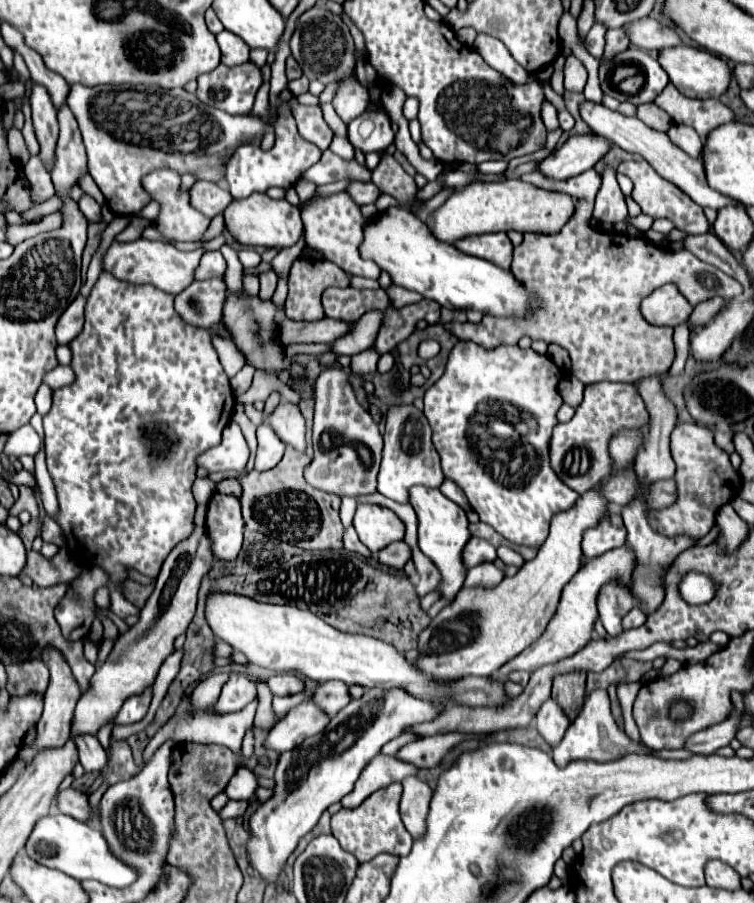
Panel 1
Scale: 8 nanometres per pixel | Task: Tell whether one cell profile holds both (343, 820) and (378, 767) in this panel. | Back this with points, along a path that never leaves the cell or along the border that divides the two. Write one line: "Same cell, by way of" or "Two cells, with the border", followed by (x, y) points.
Two cells, with the border (343, 807), (356, 808), (373, 792), (393, 782), (402, 782)

